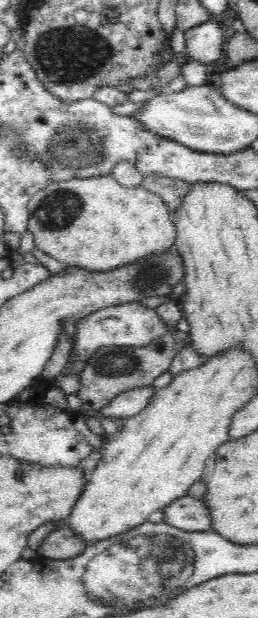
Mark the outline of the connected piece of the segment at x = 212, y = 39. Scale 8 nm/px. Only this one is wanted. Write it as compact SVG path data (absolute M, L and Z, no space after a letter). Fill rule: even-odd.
M208 21L185 31L181 38L186 44L185 52L188 54L188 57L205 64L206 67L220 63L224 58L225 52L226 36L224 31L224 26L216 21Z

